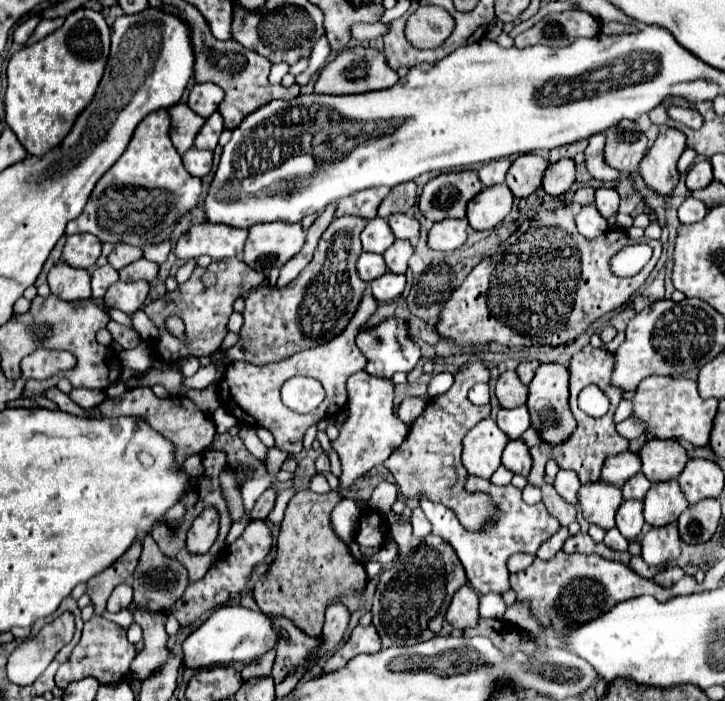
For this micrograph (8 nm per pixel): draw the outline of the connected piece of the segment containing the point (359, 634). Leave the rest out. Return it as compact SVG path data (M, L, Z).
M357 625L353 631L351 631L351 637L349 641L337 649L333 655L329 655L323 671L335 671L335 669L341 669L349 659L353 659L355 655L361 655L361 653L377 653L381 649L381 639L377 635L377 629L373 629L373 625Z

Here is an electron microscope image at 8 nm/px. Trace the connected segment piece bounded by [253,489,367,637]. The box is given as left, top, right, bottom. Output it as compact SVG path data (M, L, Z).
M309 489L299 491L287 505L277 539L277 555L269 571L253 587L253 599L263 613L287 617L311 637L321 633L325 607L335 603L335 597L341 597L341 603L347 605L351 613L357 611L367 583L363 563L351 555L349 547L331 529L329 517L339 501L341 497L335 491L325 495Z

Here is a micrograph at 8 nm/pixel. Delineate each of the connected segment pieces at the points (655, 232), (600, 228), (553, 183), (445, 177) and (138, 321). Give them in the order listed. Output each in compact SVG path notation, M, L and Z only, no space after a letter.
M645 209L645 215L649 217L649 227L645 228L645 237L651 239L659 239L661 235L661 223L659 223L659 217L657 217L657 213L653 213L653 211L649 211L649 209Z
M587 205L587 207L579 209L579 213L575 217L575 225L585 239L599 237L601 233L607 231L607 221L601 219L601 215L597 213L597 209L593 205Z
M559 159L557 163L551 163L543 177L543 189L553 197L567 193L573 183L575 183L573 159Z
M459 169L459 171L449 171L433 177L421 191L419 197L419 209L421 215L429 221L443 221L447 217L453 219L463 219L465 217L465 207L467 203L483 189L477 173L473 169Z
M141 309L131 315L131 321L133 321L133 327L141 333L141 337L143 337L145 341L155 341L155 339L159 337L157 325L155 325Z

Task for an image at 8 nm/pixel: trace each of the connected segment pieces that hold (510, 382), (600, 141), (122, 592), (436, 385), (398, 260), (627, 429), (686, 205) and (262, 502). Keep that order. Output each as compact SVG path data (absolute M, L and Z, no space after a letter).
M505 371L495 387L495 395L503 409L513 409L525 405L527 401L527 387L519 381L515 371Z
M595 133L589 137L589 147L585 149L585 165L587 171L593 175L593 179L599 181L615 181L619 179L619 171L611 169L603 158L605 146L605 133Z
M121 583L113 589L109 601L107 601L107 611L109 613L117 613L121 609L125 609L129 603L133 601L133 589L127 583Z
M449 371L439 373L439 375L435 375L435 377L431 379L431 385L429 385L429 395L431 395L431 397L437 397L437 395L445 393L451 385L453 385L453 375L451 375Z
M395 241L385 253L385 263L391 273L405 273L407 271L407 261L413 255L413 247L409 241Z
M629 417L629 419L621 421L615 429L617 429L617 433L619 433L621 437L625 437L625 439L637 439L637 437L643 435L643 429L645 429L645 427L641 427L637 419L631 419L631 417Z
M687 197L679 207L679 221L681 223L697 223L705 217L705 213L707 213L707 209L699 199Z
M267 489L257 499L257 503L255 503L253 511L251 511L251 519L265 519L269 515L269 511L273 509L273 505L275 505L275 497L277 497L277 493L273 489Z

